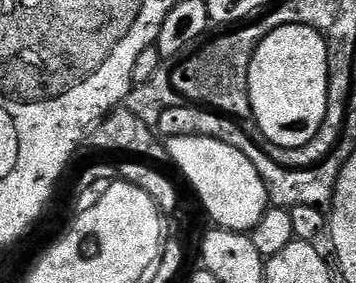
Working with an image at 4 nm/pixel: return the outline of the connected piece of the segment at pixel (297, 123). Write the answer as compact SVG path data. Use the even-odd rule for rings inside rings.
M293 23L268 33L252 57L246 80L252 119L268 143L292 150L312 141L324 121L330 92L328 53L320 32Z

